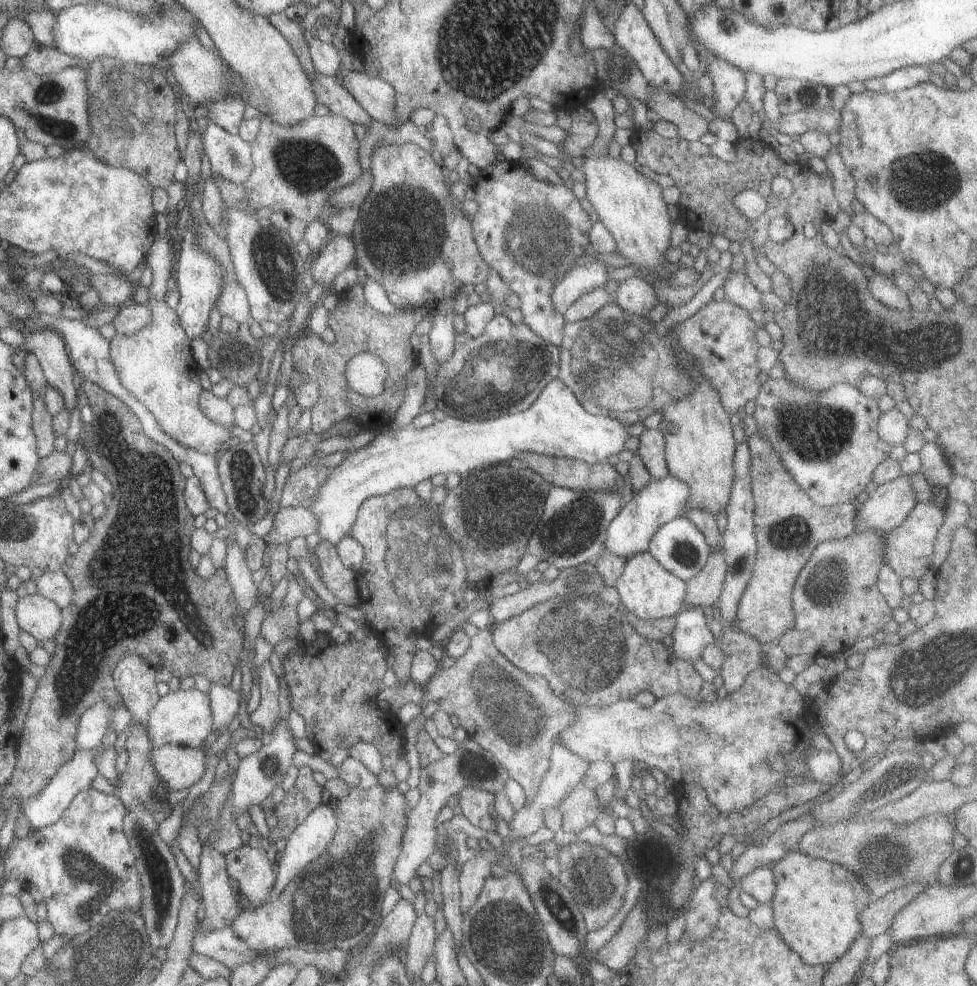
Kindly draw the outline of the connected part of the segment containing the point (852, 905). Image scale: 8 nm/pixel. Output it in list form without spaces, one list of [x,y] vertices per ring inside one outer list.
[[[789,851],[769,866],[774,876],[774,891],[769,906],[772,927],[783,942],[808,965],[826,967],[849,948],[859,936],[857,914],[869,904],[869,892],[859,876],[845,866]]]

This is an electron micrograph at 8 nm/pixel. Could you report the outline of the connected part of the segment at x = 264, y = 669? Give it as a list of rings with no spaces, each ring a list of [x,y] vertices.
[[[267,659],[257,670],[257,684],[259,684],[260,701],[255,710],[248,714],[249,722],[257,725],[260,731],[271,732],[275,722],[282,717],[279,702],[277,702],[278,679]]]

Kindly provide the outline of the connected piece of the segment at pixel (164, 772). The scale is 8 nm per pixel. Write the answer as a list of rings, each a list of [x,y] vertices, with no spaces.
[[[162,744],[150,749],[149,762],[163,786],[170,791],[188,788],[204,773],[206,752],[200,747]]]

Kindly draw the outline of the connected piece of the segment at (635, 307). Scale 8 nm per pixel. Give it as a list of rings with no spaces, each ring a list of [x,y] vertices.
[[[635,276],[620,280],[611,297],[623,312],[641,317],[646,317],[649,310],[658,304],[651,285]]]

